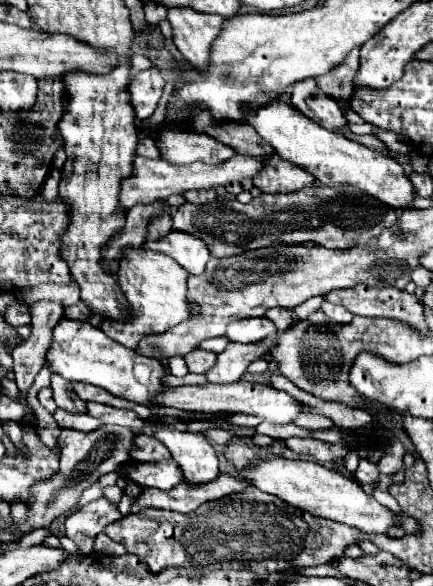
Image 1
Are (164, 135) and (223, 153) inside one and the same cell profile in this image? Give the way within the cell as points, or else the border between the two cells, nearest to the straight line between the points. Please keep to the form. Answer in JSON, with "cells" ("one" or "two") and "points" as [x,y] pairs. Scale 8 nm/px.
{"cells":"one","points":[[180,146],[207,150]]}

